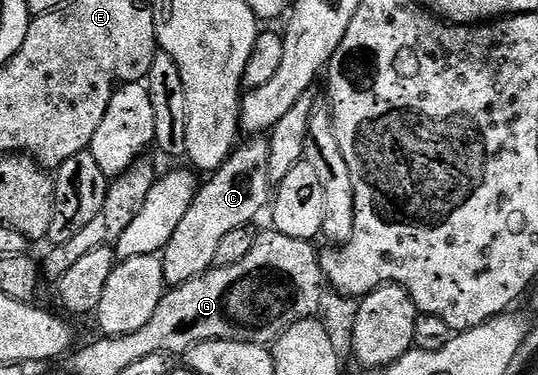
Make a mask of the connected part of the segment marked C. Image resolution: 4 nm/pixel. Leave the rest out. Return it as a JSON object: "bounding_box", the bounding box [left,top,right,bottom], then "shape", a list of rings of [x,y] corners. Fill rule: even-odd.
{"bounding_box":[160,138,271,288],"shape":[[[249,138],[238,143],[220,168],[198,187],[187,214],[175,227],[175,234],[160,253],[163,278],[169,288],[199,278],[209,271],[215,262],[215,250],[219,250],[225,235],[238,226],[252,224],[258,218],[261,207],[271,200],[271,185],[267,174],[269,142],[265,138]]]}

